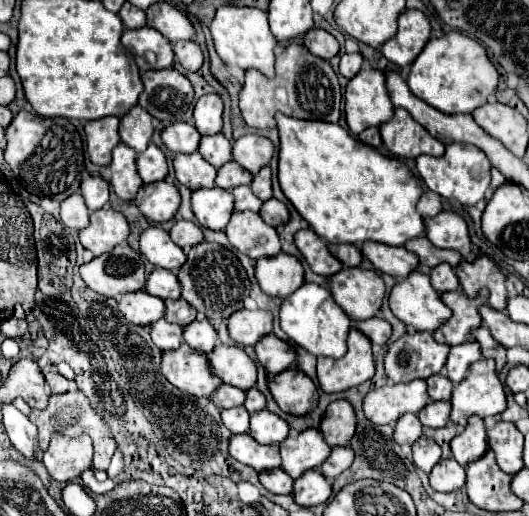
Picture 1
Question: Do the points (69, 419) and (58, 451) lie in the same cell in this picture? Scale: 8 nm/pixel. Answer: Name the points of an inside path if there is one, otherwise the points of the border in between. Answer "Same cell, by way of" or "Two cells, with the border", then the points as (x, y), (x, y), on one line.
Two cells, with the border (43, 452), (48, 450), (54, 433), (60, 432), (67, 436), (86, 434), (91, 437), (93, 443), (92, 467)

